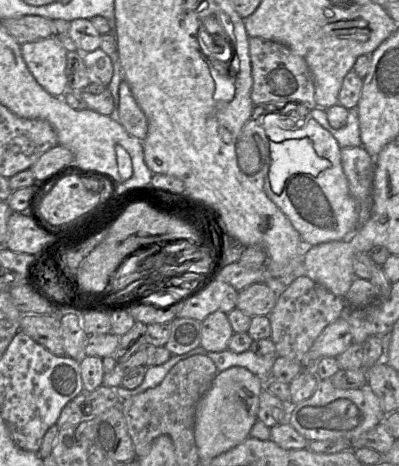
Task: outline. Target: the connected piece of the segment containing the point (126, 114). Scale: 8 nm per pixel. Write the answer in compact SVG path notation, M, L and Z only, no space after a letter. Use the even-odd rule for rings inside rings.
M125 80L120 83L119 96L118 122L131 136L144 141L148 133L147 119Z

